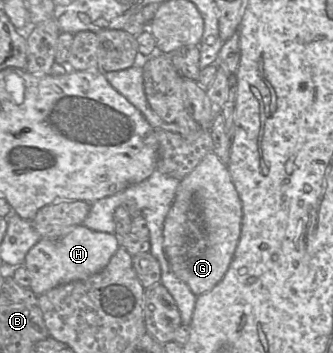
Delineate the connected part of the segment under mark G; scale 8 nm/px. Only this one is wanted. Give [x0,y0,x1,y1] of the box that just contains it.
[171,152,241,296]

